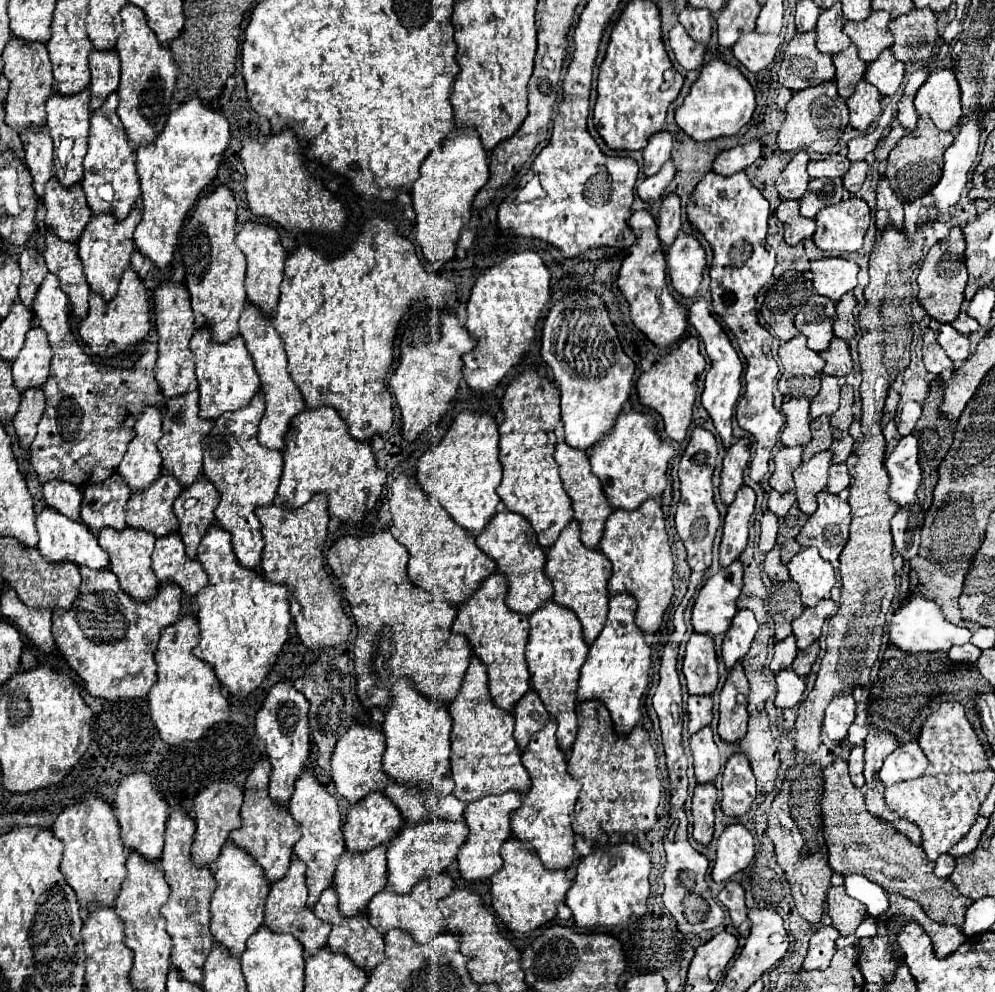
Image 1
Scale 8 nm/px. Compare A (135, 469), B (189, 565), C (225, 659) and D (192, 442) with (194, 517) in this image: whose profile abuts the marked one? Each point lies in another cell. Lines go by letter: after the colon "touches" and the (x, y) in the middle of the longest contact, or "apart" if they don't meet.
A: apart
B: touches (184, 546)
C: touches (201, 539)
D: touches (192, 482)

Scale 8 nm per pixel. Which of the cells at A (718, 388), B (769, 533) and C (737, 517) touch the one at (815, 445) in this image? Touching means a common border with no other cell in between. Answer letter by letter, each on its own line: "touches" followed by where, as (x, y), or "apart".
A: apart
B: apart
C: apart

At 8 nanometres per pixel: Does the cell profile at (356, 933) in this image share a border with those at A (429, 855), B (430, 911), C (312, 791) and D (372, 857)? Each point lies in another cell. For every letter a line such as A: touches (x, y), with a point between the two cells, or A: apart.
A: apart
B: touches (373, 925)
C: touches (321, 893)
D: touches (338, 904)

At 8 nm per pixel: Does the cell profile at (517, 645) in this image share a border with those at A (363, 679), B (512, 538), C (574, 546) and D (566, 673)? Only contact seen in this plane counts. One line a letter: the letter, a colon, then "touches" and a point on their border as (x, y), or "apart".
A: touches (460, 633)
B: touches (507, 593)
C: apart
D: touches (525, 655)

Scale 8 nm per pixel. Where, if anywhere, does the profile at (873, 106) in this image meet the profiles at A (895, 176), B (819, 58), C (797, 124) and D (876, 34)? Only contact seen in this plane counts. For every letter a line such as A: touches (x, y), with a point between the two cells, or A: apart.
A: apart
B: apart
C: touches (848, 112)
D: apart

